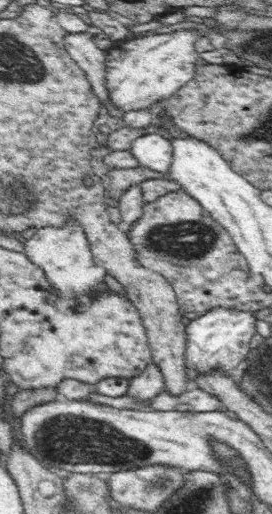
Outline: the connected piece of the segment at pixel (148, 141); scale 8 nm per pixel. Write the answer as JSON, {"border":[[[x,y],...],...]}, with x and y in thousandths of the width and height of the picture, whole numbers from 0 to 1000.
{"border":[[[585,261],[511,265],[478,288],[511,323],[559,329],[585,342],[614,342],[632,313],[629,276]]]}

